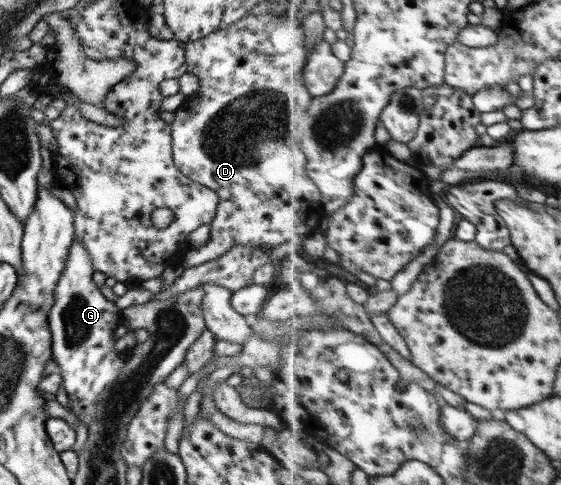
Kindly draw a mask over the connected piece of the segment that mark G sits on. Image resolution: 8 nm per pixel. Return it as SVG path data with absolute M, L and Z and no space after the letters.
M73 238L68 247L62 275L56 283L54 302L48 311L51 334L51 358L58 366L61 384L67 399L72 403L72 413L86 427L96 413L96 400L120 374L130 355L127 349L114 350L113 332L120 324L120 310L103 295L92 282L92 264L79 240Z

